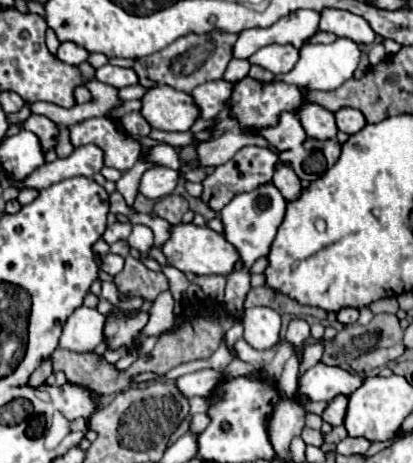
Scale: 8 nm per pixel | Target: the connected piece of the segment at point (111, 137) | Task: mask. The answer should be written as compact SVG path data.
M88 118L68 126L70 142L74 148L96 144L104 154L104 162L110 168L126 172L134 166L140 156L140 142L134 140L120 124L112 118Z

